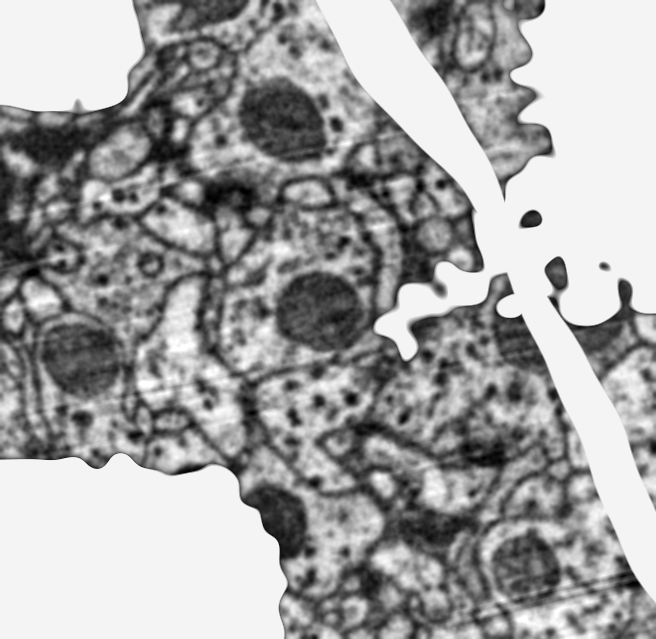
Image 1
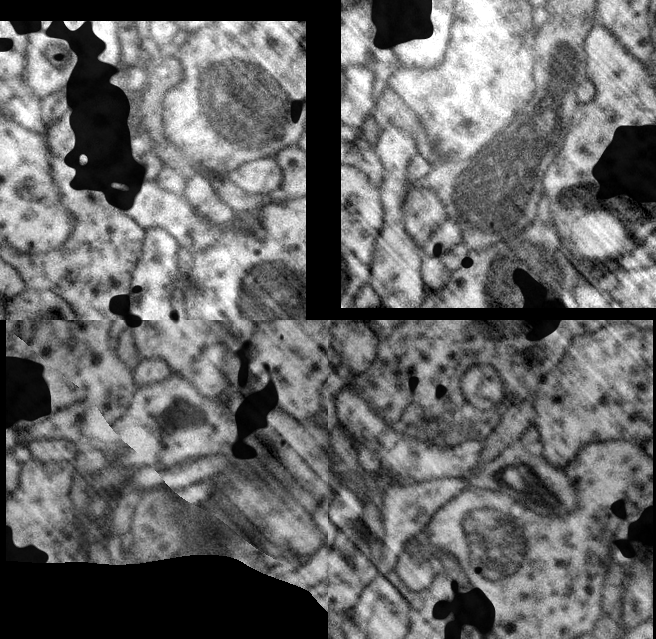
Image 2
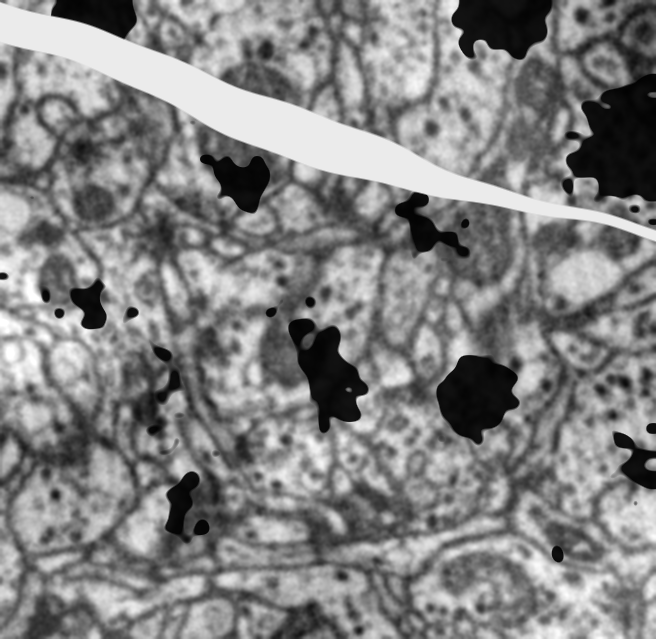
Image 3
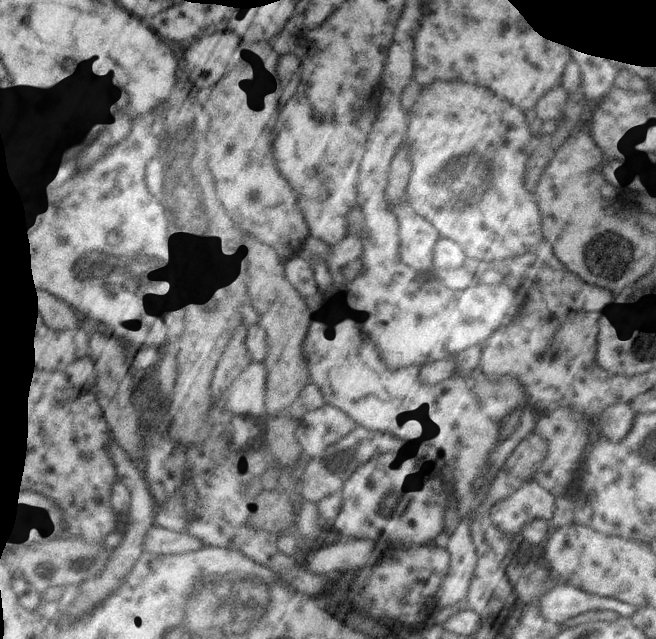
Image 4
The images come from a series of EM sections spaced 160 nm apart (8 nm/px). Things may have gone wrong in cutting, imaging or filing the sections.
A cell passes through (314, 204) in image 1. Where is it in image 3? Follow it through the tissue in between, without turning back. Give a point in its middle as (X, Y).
(257, 221)

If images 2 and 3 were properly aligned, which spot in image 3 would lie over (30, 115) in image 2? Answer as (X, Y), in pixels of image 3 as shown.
(34, 172)

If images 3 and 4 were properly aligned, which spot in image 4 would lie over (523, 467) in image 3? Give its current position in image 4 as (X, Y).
(158, 480)

